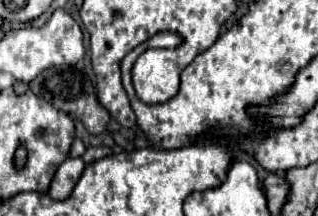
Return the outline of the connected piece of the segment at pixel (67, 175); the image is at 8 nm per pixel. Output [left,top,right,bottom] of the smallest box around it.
[47,158,85,200]

